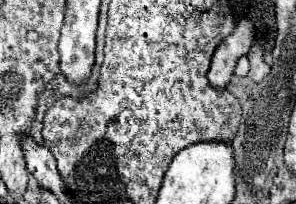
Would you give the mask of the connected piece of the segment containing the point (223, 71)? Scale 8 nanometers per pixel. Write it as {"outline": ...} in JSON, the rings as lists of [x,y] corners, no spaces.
{"outline":[[[240,19],[234,31],[216,47],[212,65],[208,71],[208,81],[216,89],[224,89],[234,73],[236,61],[248,55],[254,41],[254,23],[250,19]]]}

